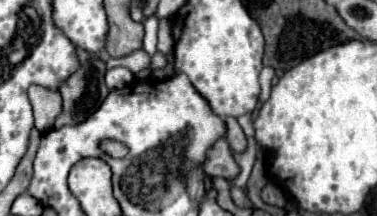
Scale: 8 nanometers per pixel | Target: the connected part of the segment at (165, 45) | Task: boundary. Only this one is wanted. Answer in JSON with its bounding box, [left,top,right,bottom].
[158,19,174,55]

